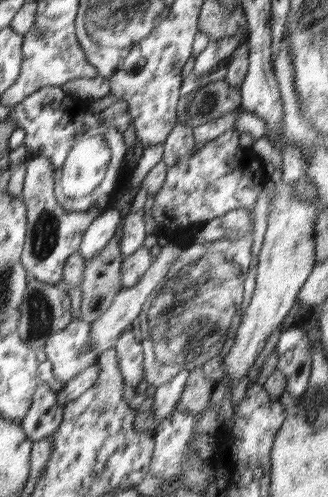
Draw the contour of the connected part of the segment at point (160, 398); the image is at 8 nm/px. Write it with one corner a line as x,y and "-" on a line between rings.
181,368
169,382
156,388
153,404
149,408
153,412
155,422
165,420
177,408
188,373
187,368

